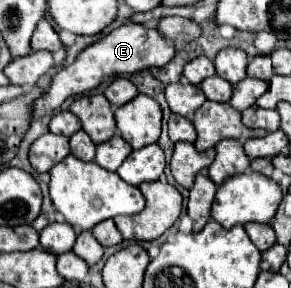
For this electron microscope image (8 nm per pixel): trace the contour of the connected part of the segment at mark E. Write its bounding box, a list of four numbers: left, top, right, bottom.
[33,22,177,118]

